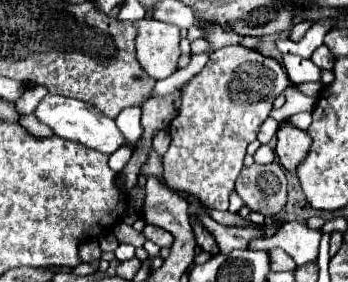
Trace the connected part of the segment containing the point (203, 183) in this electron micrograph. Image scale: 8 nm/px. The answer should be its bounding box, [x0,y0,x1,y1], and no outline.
[164,46,322,210]

